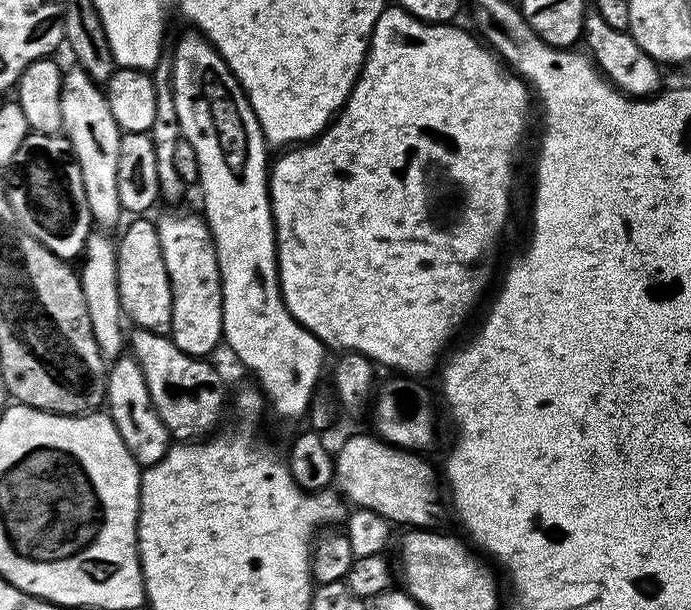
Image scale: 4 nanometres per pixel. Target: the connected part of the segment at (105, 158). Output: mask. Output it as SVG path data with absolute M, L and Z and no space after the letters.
M72 66L72 69L65 71L62 75L62 90L60 91L60 101L62 102L62 136L68 139L68 144L72 147L72 156L76 159L76 164L80 167L80 184L84 187L84 200L88 203L88 208L86 207L86 212L93 221L96 220L97 225L108 226L104 224L116 224L121 223L120 216L122 217L122 209L120 203L118 202L118 146L120 145L121 131L118 126L118 122L114 122L114 114L110 114L110 102L106 95L105 89L101 85L97 84L96 81L90 78L90 74L86 74L86 70L82 70L79 66Z

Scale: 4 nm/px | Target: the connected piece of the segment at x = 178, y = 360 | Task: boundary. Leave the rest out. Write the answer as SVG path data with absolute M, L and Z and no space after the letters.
M133 327L126 344L142 370L142 378L146 378L146 390L150 390L150 402L173 441L196 442L215 433L221 427L220 419L224 416L224 380L220 377L219 370L211 364L213 362L211 359L186 354L178 350L171 335L154 334L145 328Z

